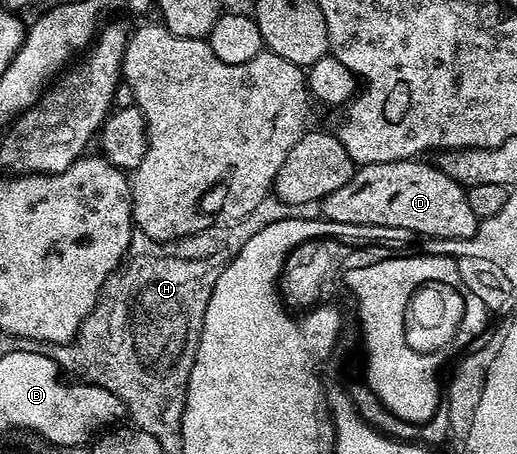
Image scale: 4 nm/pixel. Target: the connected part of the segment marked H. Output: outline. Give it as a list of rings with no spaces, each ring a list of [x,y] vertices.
[[[269,196],[245,218],[219,227],[220,254],[212,254],[209,258],[144,258],[141,262],[129,261],[121,265],[120,269],[115,270],[106,280],[96,307],[92,309],[90,316],[86,316],[76,337],[62,346],[52,346],[48,353],[61,371],[68,373],[69,370],[72,373],[69,375],[73,379],[89,386],[106,388],[106,392],[117,394],[126,407],[127,417],[129,419],[132,417],[131,425],[135,429],[164,436],[168,430],[167,422],[179,423],[181,416],[184,415],[184,401],[190,372],[196,363],[202,324],[206,316],[206,304],[210,304],[210,296],[214,292],[214,284],[218,284],[221,270],[232,263],[238,252],[242,252],[246,240],[262,232],[266,224],[274,224],[287,218],[319,218],[321,214],[320,202],[286,204],[278,197]]]

